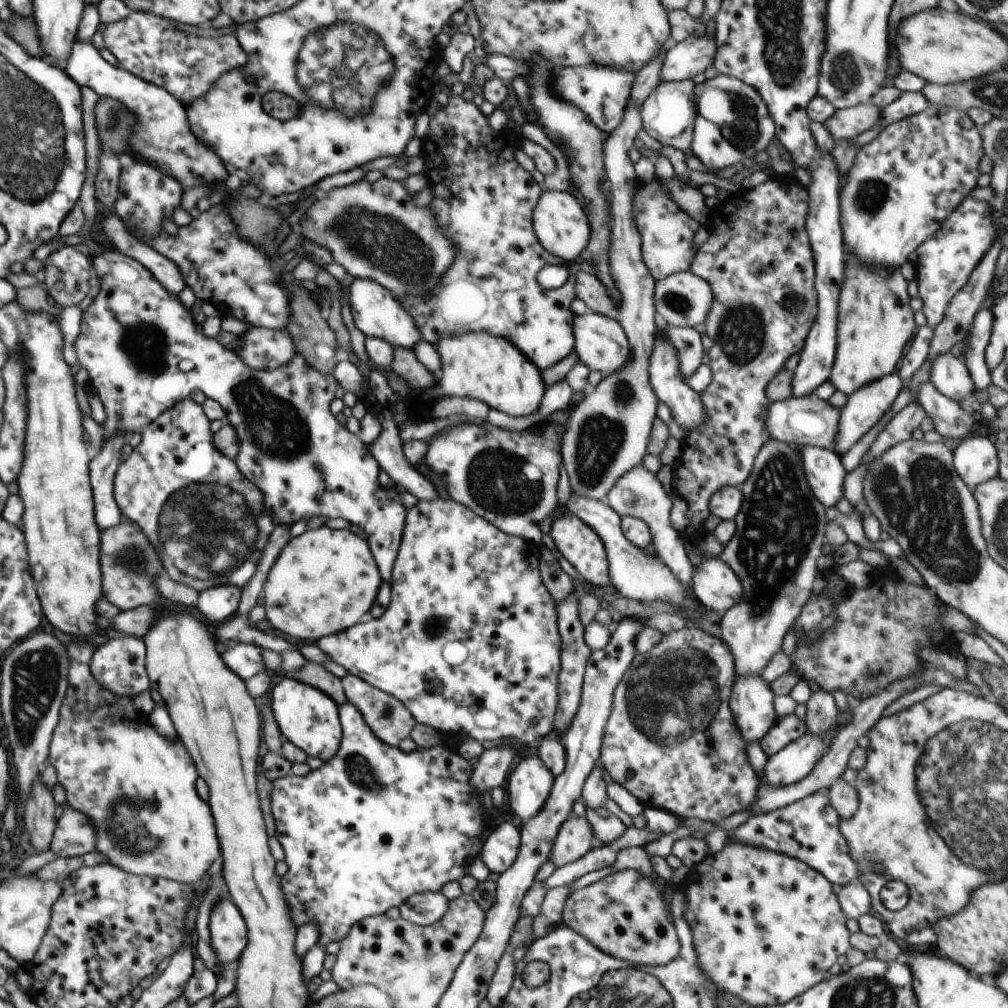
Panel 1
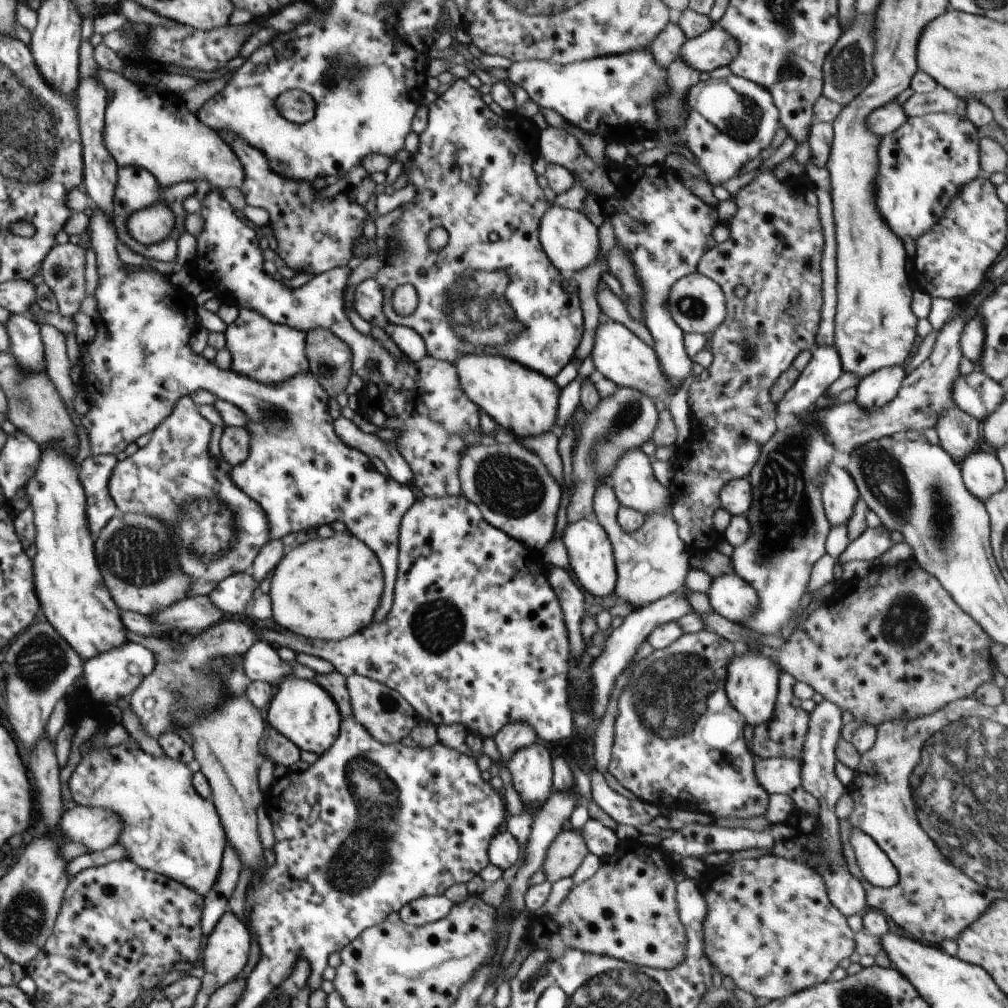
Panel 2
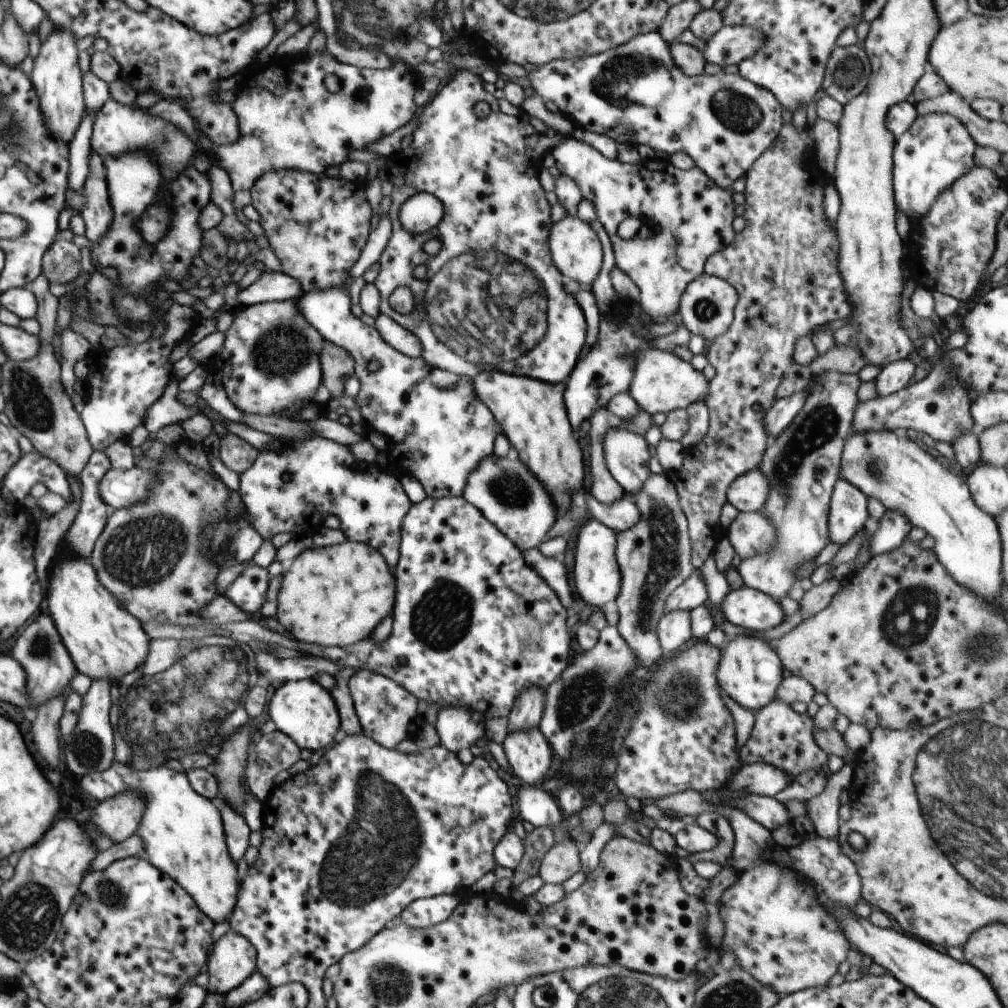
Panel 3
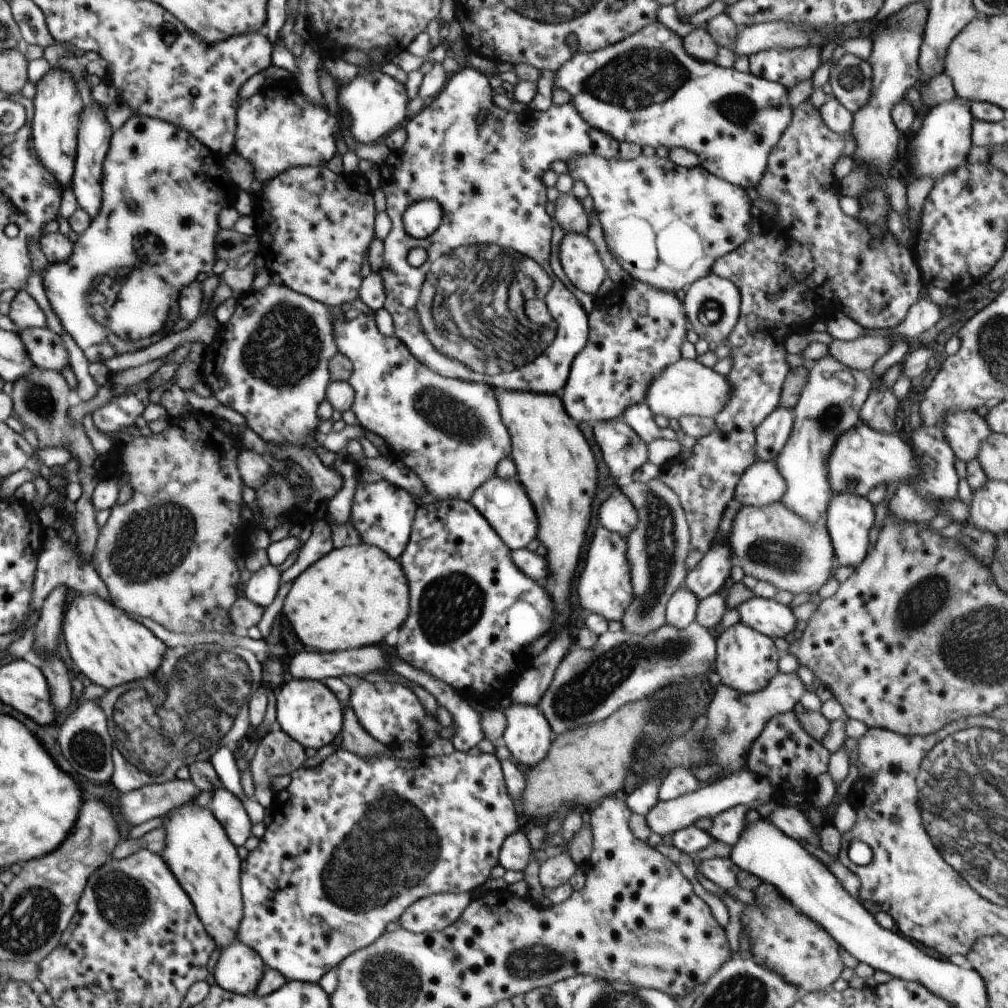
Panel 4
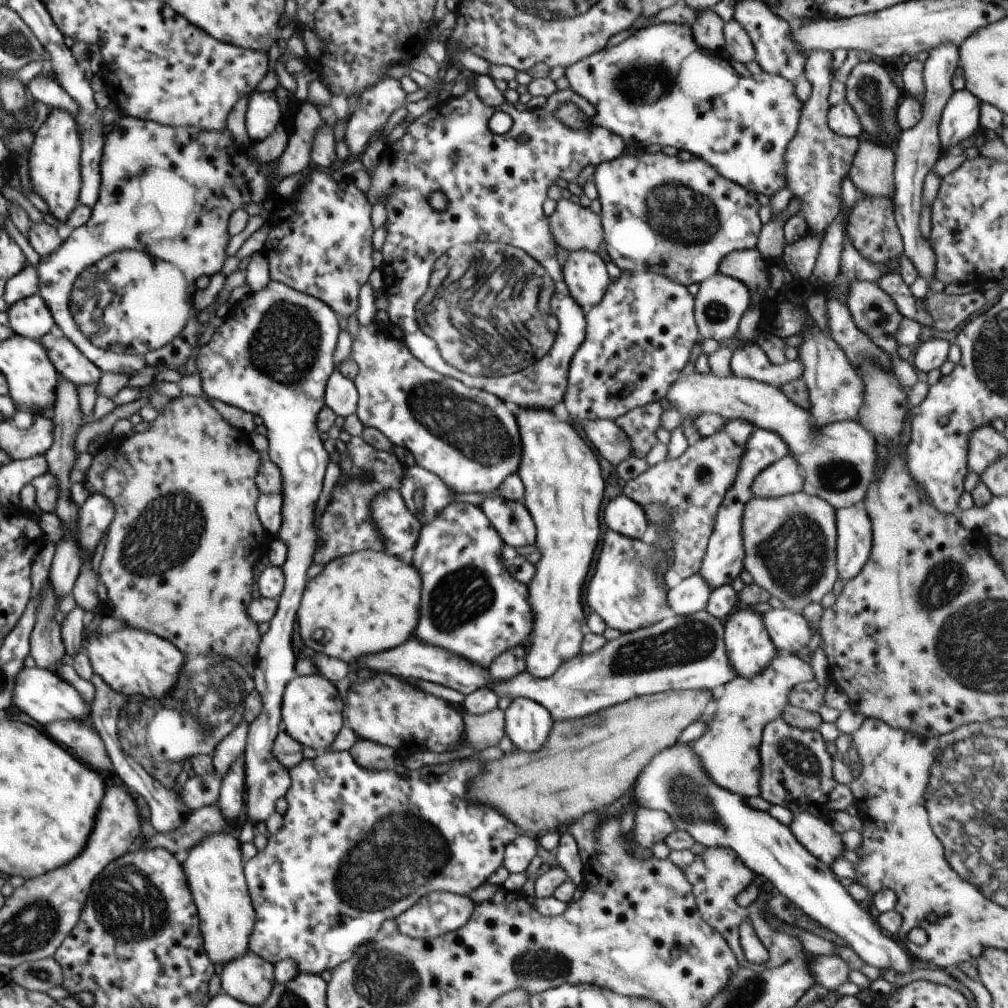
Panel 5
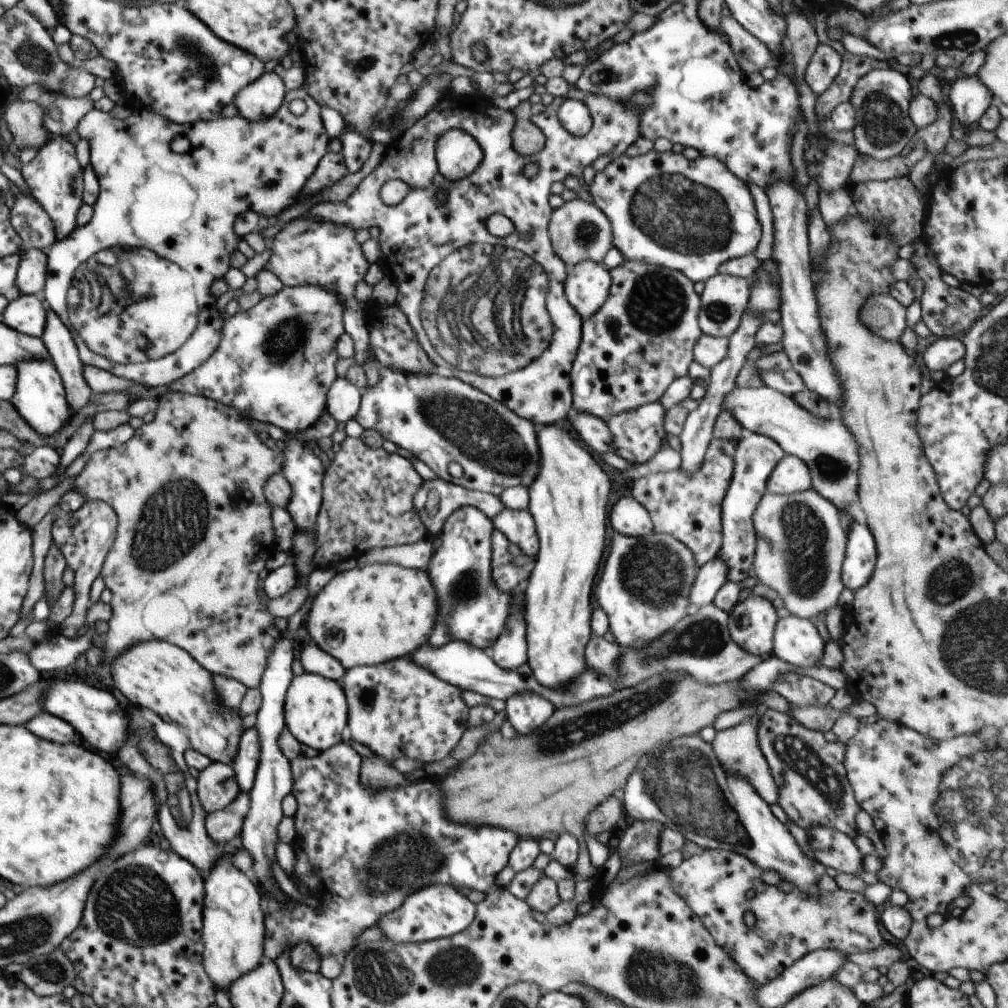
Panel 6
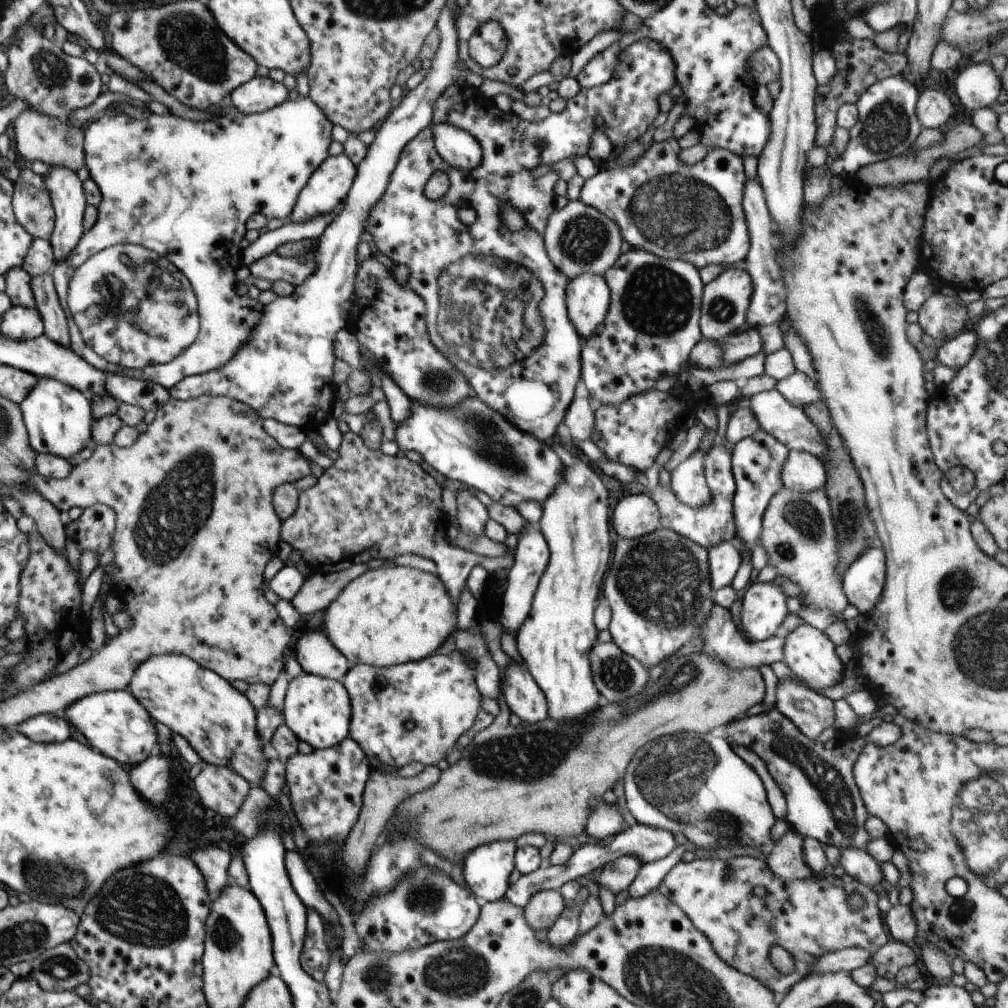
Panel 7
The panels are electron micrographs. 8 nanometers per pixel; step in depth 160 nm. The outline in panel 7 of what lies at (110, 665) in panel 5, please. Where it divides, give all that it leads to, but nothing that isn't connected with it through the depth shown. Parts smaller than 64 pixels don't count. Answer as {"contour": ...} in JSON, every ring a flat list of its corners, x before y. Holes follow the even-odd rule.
{"contour":[[166,653,151,656,134,671,127,688,137,701,151,714,156,722,162,722,188,740,196,754,208,765,230,767,237,775,245,778,250,785,262,787,265,768,269,758,265,744,257,731,257,710,245,694,213,670,205,669,186,655]]}

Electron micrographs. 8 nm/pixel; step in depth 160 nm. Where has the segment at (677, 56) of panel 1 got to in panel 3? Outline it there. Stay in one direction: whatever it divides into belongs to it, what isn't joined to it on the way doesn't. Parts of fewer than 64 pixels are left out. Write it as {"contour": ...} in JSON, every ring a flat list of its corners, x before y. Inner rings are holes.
{"contour":[[725,25,706,47,700,50,708,64,716,64,724,68,728,65,738,65,742,60,754,56,764,44,762,32,750,26]]}

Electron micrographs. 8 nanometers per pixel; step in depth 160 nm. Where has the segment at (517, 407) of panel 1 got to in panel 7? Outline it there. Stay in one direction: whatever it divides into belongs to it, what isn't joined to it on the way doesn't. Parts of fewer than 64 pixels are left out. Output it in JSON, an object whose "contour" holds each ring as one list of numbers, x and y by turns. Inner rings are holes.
{"contour":[[575,458,572,466,567,466,564,474,563,481,541,503,543,515,538,522,538,528,549,546,550,564,548,570,545,570,546,574,543,574,539,580,529,616,520,625,515,636,523,662,547,698,548,718,559,723,582,720,584,716,594,712,603,701,592,678,590,651,598,642,599,635,599,630,592,622,592,616,612,552,610,534,608,534,610,516,608,516,606,486,602,484,596,472,579,458]]}

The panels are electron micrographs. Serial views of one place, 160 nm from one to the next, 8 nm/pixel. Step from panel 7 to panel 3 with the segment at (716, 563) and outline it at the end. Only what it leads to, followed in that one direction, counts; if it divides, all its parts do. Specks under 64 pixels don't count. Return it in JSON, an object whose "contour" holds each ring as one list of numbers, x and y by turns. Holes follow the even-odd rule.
{"contour":[[686,610,668,612,656,628,658,642,665,655,674,654,693,641,690,614]]}

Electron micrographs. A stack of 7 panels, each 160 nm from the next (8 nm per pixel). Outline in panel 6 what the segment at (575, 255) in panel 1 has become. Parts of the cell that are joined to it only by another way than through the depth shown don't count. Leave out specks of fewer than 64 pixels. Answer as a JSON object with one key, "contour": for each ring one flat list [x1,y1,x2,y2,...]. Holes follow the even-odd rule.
{"contour":[[583,261,567,267,566,299,582,318,589,318,602,308,611,285,610,272,602,263]]}

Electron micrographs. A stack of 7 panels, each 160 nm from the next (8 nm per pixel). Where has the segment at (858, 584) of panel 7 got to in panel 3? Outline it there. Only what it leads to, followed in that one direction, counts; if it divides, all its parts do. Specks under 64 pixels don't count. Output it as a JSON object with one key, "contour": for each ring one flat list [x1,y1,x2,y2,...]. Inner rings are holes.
{"contour":[[836,480,829,506,827,522,831,542,844,545,854,539,858,530,867,528,867,497,848,480]]}

